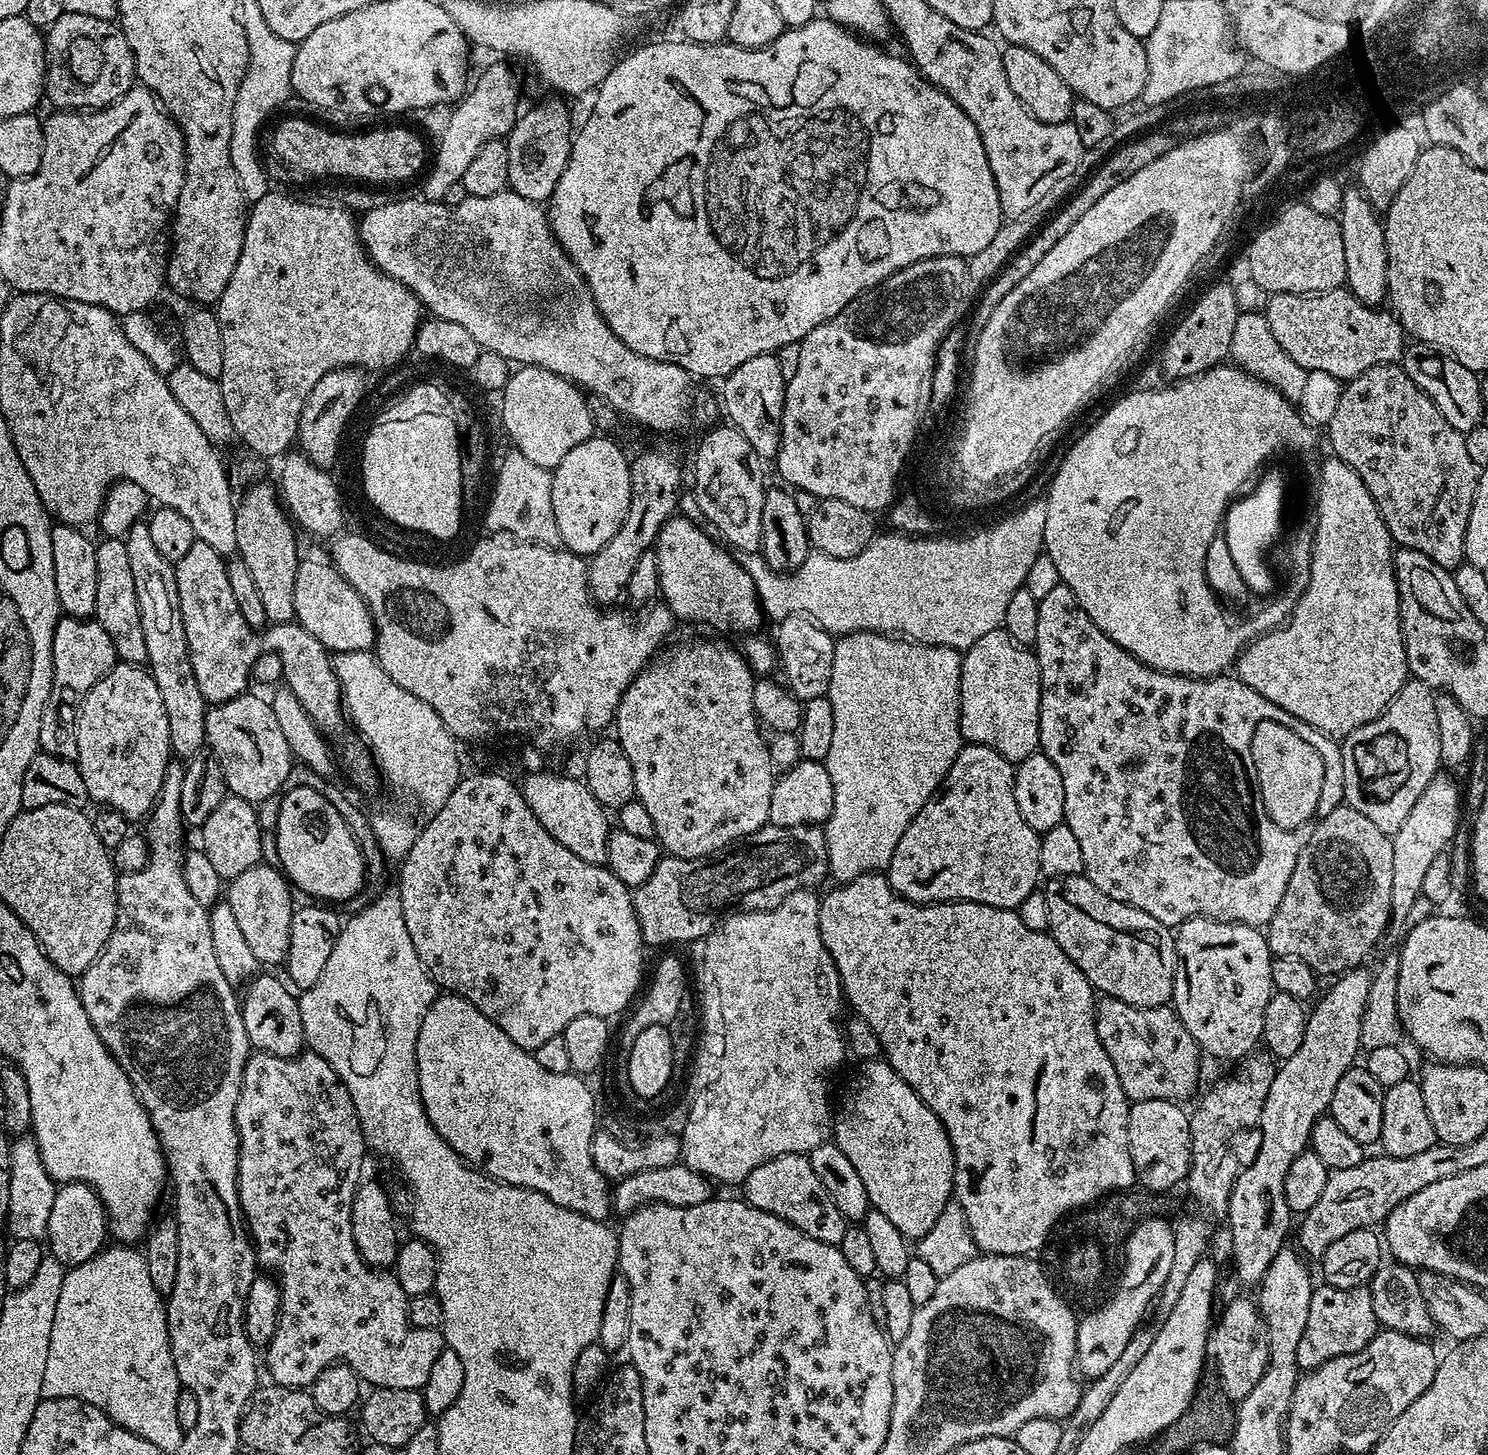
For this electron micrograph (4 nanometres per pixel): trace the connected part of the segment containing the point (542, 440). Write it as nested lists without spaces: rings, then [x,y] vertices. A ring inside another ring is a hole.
[[[520,366],[509,375],[506,386],[500,400],[500,420],[504,423],[504,428],[508,431],[508,436],[513,440],[515,451],[522,453],[534,466],[542,466],[549,470],[555,470],[558,462],[574,450],[582,442],[592,439],[594,429],[592,429],[592,412],[588,409],[588,404],[584,401],[585,393],[577,385],[565,376],[554,374],[545,368],[533,368],[531,366]]]

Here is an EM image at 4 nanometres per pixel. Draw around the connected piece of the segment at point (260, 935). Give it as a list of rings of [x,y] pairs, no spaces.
[[[267,862],[250,866],[250,870],[238,874],[238,878],[227,881],[226,903],[238,921],[246,943],[258,958],[261,966],[267,964],[283,965],[288,958],[290,946],[290,922],[294,911],[290,881],[279,867],[271,868]]]

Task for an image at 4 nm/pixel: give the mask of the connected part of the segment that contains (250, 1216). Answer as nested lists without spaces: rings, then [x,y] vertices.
[[[305,1050],[294,1058],[278,1058],[271,1056],[268,1052],[253,1051],[248,1057],[242,1074],[242,1086],[236,1107],[236,1129],[240,1139],[238,1174],[236,1175],[240,1209],[244,1211],[244,1222],[256,1250],[257,1265],[261,1269],[275,1274],[280,1286],[280,1317],[278,1318],[278,1326],[274,1330],[274,1338],[268,1343],[266,1349],[268,1372],[272,1375],[269,1376],[271,1383],[280,1384],[284,1388],[307,1389],[314,1382],[314,1378],[318,1378],[318,1374],[322,1374],[322,1370],[343,1362],[355,1370],[365,1385],[372,1388],[423,1389],[426,1378],[430,1378],[430,1369],[434,1367],[434,1362],[438,1362],[438,1358],[446,1350],[444,1333],[440,1328],[416,1328],[404,1322],[396,1324],[396,1296],[398,1297],[396,1280],[390,1278],[387,1271],[377,1270],[371,1264],[366,1263],[360,1256],[358,1246],[354,1242],[350,1214],[352,1213],[352,1199],[356,1193],[356,1185],[362,1180],[360,1167],[364,1164],[366,1145],[352,1096],[338,1078],[338,1074],[334,1074],[330,1062],[326,1062],[326,1058],[322,1058],[311,1050]]]

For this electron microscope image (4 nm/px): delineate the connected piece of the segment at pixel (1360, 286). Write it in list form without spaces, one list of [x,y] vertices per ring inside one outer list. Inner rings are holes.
[[[1345,187],[1338,217],[1342,230],[1342,251],[1346,253],[1344,284],[1358,302],[1380,306],[1388,300],[1388,259],[1384,225],[1377,209],[1359,187]]]

